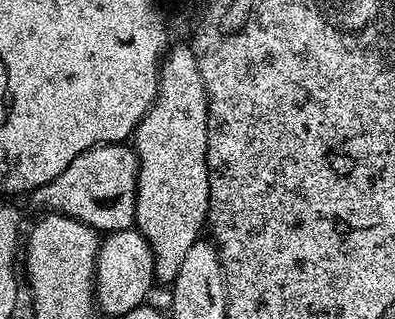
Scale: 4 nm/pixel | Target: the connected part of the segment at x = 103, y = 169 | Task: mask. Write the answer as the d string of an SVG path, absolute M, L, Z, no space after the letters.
M130 144L94 145L77 155L57 179L30 194L29 201L40 205L40 210L73 217L100 234L116 233L134 226L138 178L139 160Z

